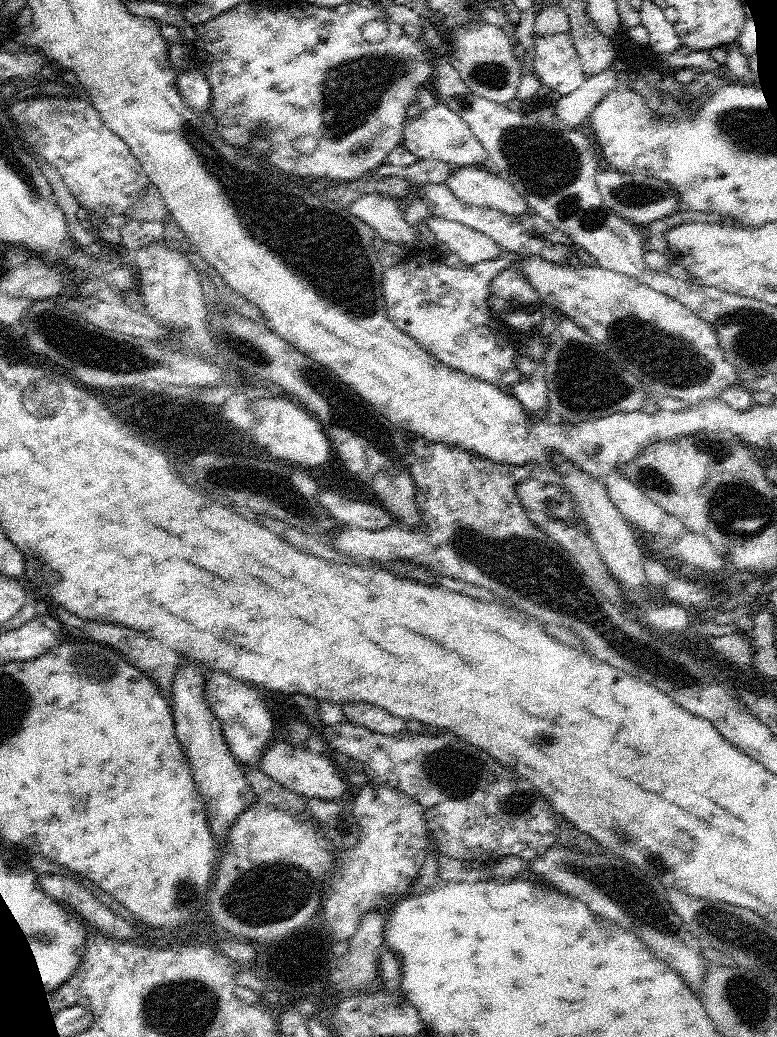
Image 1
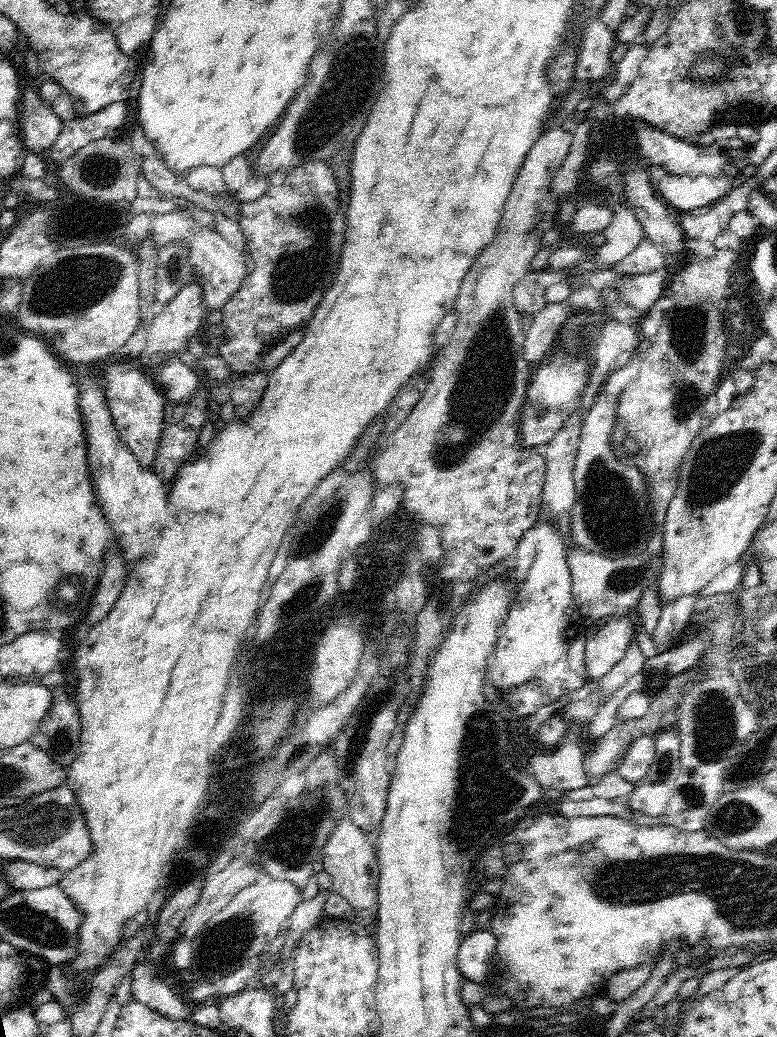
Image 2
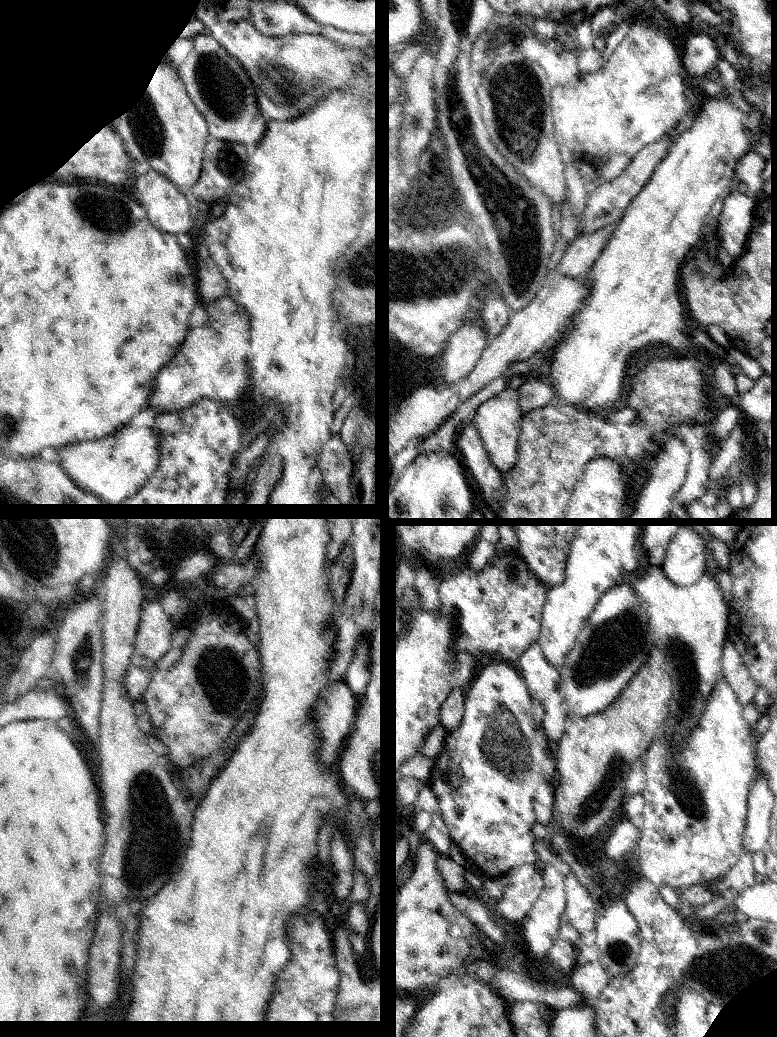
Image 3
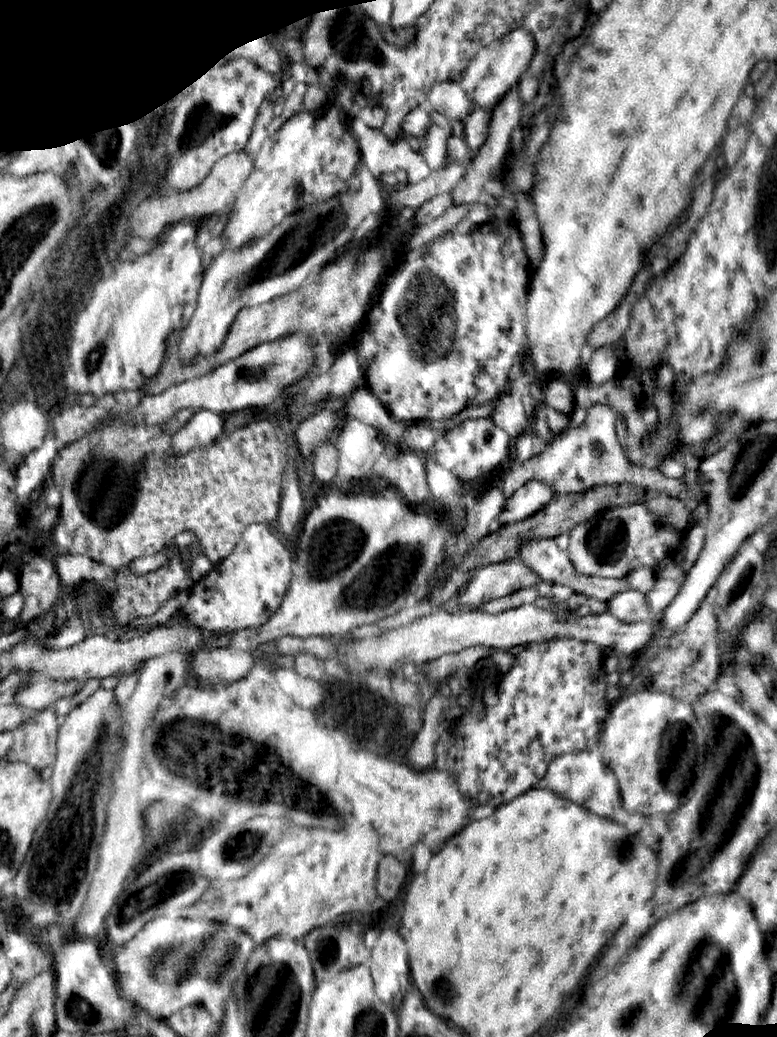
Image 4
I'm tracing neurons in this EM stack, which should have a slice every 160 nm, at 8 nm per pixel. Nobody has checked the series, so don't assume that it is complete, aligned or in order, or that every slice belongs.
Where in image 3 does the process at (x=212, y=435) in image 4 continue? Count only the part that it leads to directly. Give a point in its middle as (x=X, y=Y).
(x=668, y=473)

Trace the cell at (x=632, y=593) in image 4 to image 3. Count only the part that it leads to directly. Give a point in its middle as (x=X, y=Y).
(x=153, y=642)

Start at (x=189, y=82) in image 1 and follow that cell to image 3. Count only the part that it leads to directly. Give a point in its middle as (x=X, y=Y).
(x=738, y=214)

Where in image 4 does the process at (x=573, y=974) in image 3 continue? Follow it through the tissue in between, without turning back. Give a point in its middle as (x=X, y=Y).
(x=445, y=97)

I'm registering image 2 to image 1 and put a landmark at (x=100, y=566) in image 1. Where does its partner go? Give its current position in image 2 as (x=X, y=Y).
(x=131, y=663)

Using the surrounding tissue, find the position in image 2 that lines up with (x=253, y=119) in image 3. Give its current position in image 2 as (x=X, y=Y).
(x=63, y=779)

